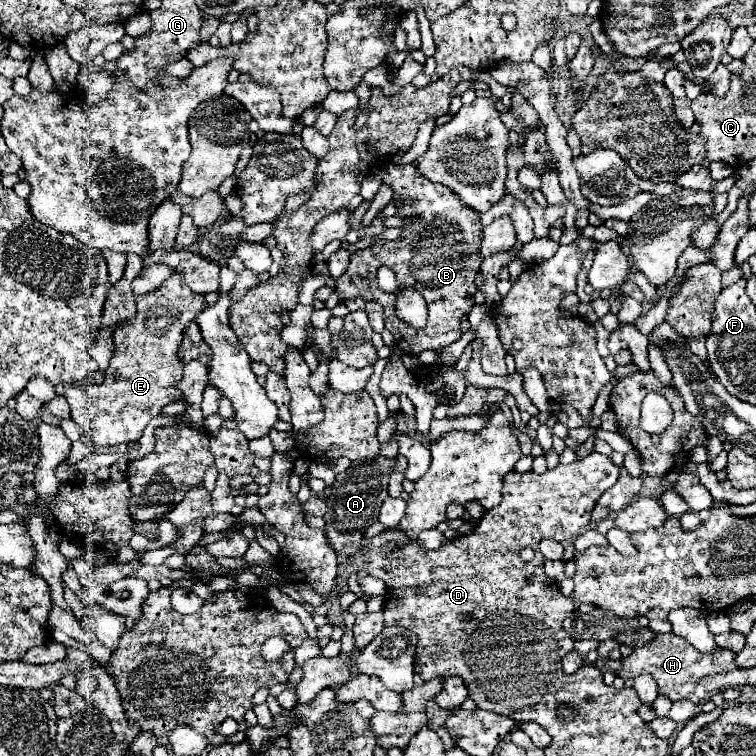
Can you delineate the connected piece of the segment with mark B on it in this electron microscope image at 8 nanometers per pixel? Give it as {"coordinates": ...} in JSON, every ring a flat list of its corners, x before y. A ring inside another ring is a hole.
{"coordinates":[[388,162,382,172,382,182,388,184,394,192,394,200,402,202,402,208,398,212,418,212,418,222,402,226,402,234,398,240,392,242,380,242,376,246,368,246,364,250,354,252,350,268,354,274,362,274,370,280,370,288,366,292,358,292,358,296,364,296,366,300,376,300,384,308,384,322,386,330,392,332,396,338,396,346,404,354,418,356,424,350,442,350,448,344,456,342,460,332,460,322,466,312,474,306,474,278,480,270,480,242,482,242,482,222,480,214,472,210,468,204,464,204,452,190,448,190,442,184,432,184,426,180,414,164,394,166],[380,266,388,266,394,270,398,278,398,286,406,288,412,286,418,290,426,302,428,302,428,324,422,330,414,330,408,324,400,322,394,314,394,300,396,294,378,292,376,284,376,272]]}

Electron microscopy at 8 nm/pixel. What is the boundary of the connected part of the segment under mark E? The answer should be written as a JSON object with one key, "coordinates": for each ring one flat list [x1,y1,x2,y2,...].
{"coordinates":[[174,272,156,292,148,296,134,296,136,316,128,318,114,328,114,352,110,358,110,366,106,368,106,376,102,384,90,388,66,388,62,394,72,410,72,420,86,432,86,436,98,446,114,446,122,442,132,442,142,436,146,424,160,414,160,410,180,400,180,392,176,390,176,382,182,378,184,364,178,360,178,346,182,342,182,330,188,322,192,322,200,310,206,306,202,294,194,294,190,286,184,282,180,272]]}

